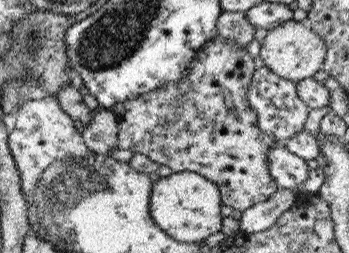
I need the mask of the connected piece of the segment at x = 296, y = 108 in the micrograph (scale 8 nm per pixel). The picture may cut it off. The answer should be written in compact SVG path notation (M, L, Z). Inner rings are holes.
M257 65L253 70L250 83L247 85L246 101L256 114L256 127L271 135L276 142L282 144L286 138L304 130L303 123L307 118L308 106L298 97L296 83L285 80L269 71L264 65Z

